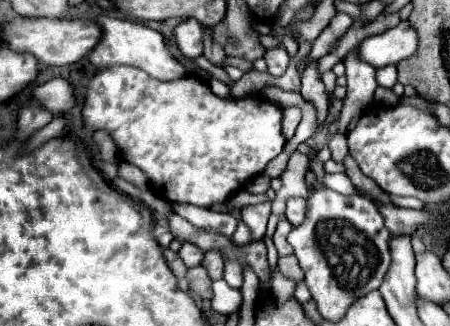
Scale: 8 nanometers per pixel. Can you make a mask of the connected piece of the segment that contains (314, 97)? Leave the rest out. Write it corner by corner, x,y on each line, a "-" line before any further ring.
312,62
304,70
300,94
306,98
306,102
310,102
316,108
316,124
322,124
326,120
326,114
328,114
328,94
324,90
320,76
318,76
316,62

